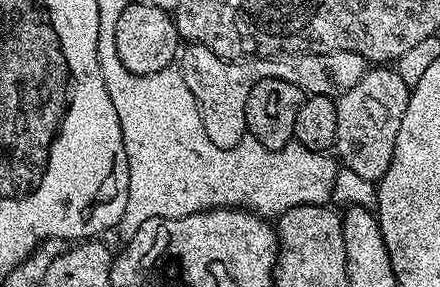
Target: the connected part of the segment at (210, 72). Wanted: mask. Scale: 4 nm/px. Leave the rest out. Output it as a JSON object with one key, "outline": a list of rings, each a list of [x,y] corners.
{"outline":[[[191,42],[180,47],[179,69],[191,96],[195,96],[199,116],[211,144],[229,150],[232,146],[238,146],[241,139],[246,137],[245,104],[251,88],[259,80],[287,80],[287,84],[295,84],[306,96],[318,94],[336,99],[346,94],[365,75],[367,63],[363,56],[346,50],[336,50],[330,54],[302,52],[270,59],[256,57],[240,62],[215,56],[215,52],[205,46]]]}

